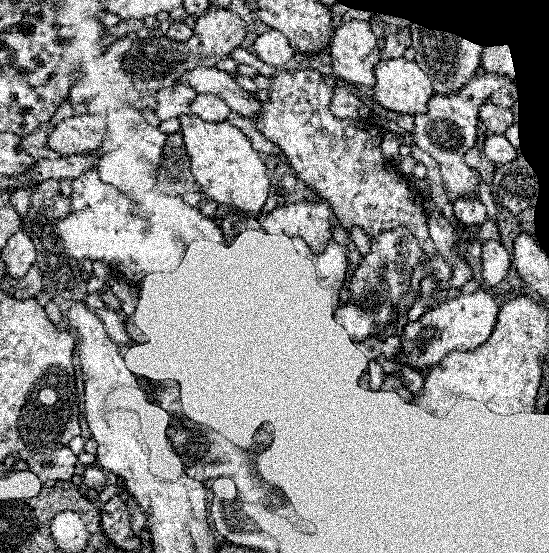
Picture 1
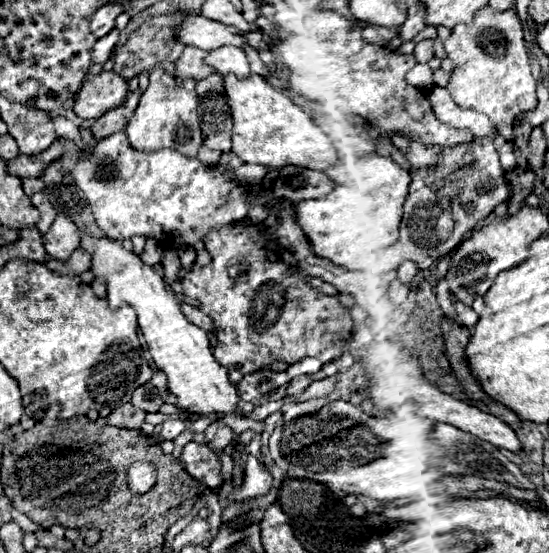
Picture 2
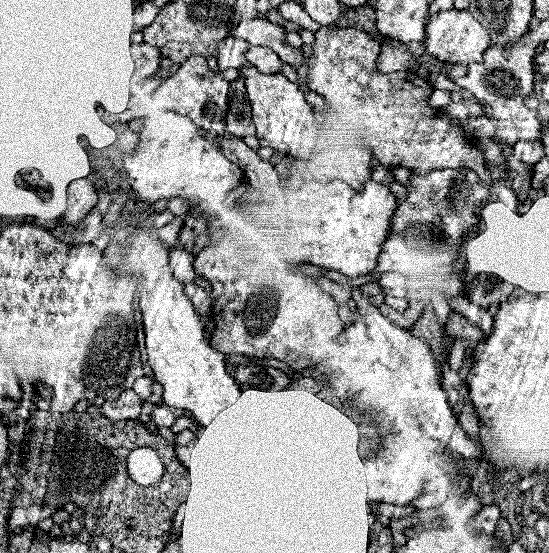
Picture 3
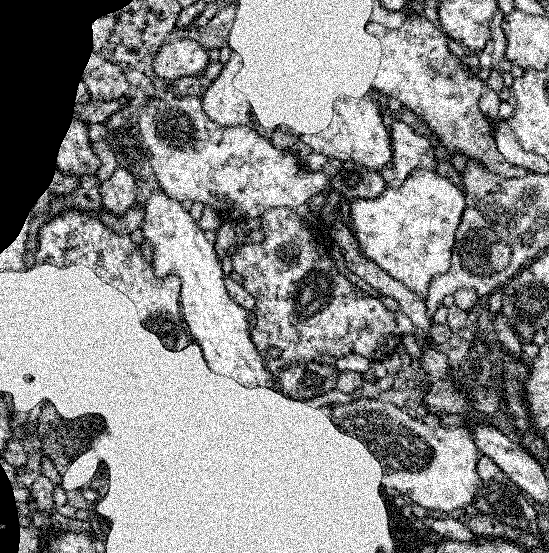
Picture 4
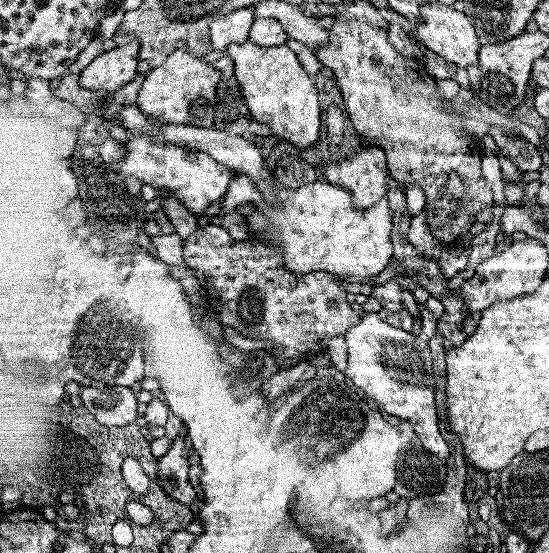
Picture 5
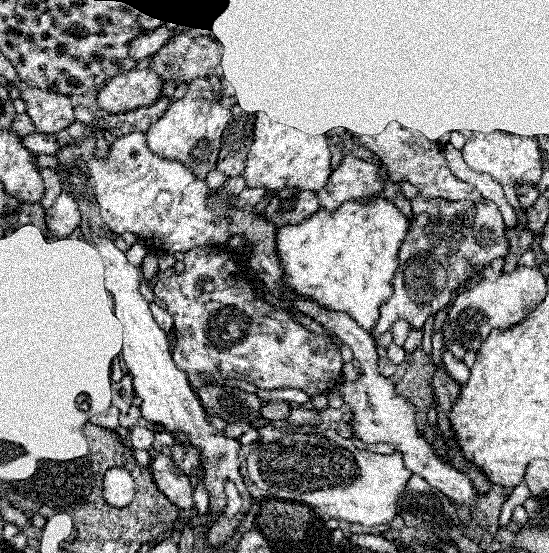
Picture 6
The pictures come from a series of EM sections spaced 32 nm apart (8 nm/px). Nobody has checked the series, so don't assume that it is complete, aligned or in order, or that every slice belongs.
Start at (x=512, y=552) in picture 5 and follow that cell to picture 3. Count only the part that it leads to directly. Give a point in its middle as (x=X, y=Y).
(x=545, y=528)

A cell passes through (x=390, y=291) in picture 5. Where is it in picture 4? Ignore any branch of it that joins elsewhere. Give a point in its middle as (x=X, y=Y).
(x=466, y=299)

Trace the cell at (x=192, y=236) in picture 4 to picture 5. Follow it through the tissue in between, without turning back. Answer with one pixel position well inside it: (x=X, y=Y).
(x=246, y=496)

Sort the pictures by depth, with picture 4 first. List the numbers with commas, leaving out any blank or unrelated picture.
4, 2, 6, 3, 1, 5

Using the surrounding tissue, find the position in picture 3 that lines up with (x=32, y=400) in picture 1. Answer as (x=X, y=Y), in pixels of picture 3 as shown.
(x=92, y=349)

